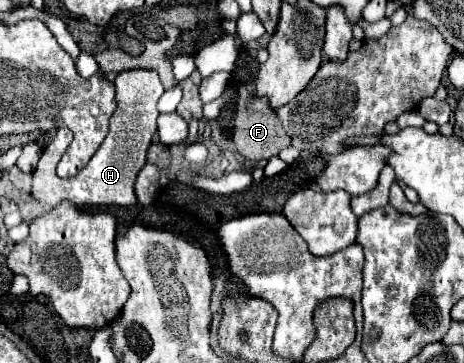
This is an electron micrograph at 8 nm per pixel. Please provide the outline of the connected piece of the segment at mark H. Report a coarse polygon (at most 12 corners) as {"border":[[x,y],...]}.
{"border":[[157,71],[115,79],[109,135],[77,175],[57,175],[67,127],[31,177],[35,205],[129,205],[157,129]]}

